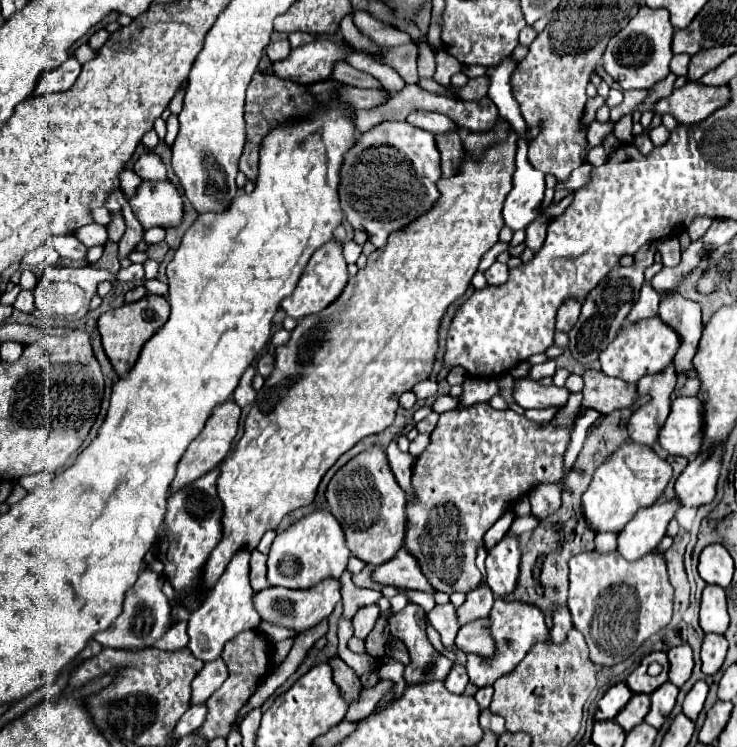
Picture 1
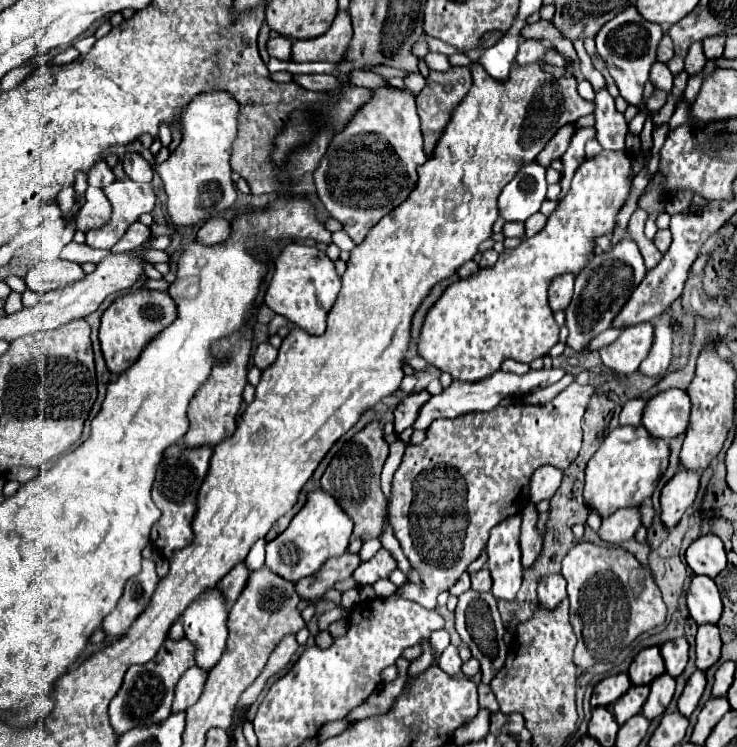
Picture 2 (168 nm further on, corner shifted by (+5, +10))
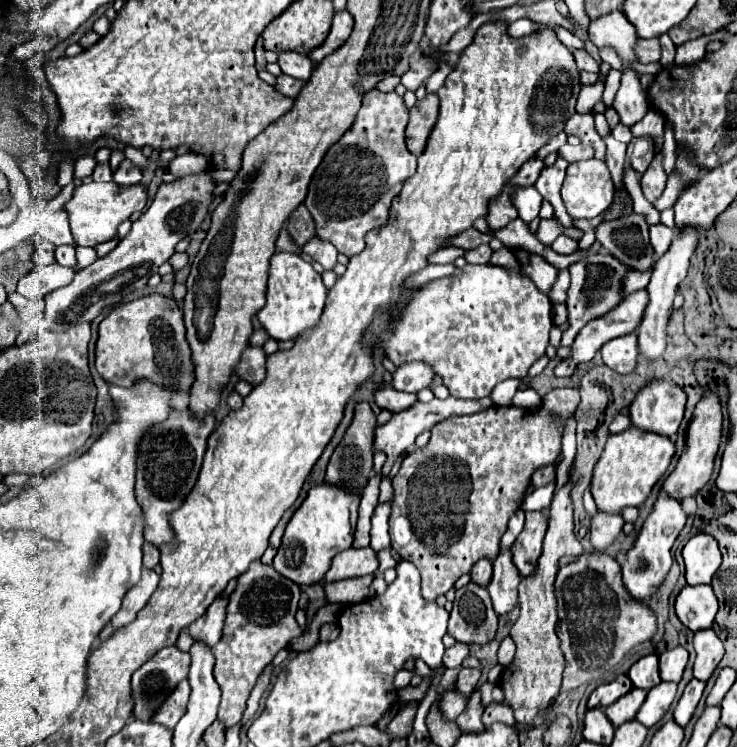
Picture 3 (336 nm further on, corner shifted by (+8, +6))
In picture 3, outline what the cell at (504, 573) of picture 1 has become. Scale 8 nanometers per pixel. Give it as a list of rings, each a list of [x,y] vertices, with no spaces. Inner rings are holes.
[[[501,552],[493,562],[493,578],[487,586],[497,614],[507,614],[515,608],[519,600],[517,596],[519,582],[521,582],[521,576],[515,564],[511,562],[511,552]]]

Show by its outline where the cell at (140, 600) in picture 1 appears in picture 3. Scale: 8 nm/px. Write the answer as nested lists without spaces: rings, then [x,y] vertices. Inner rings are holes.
[[[145,568],[143,570],[143,578],[125,594],[121,610],[111,620],[111,624],[115,626],[115,630],[121,628],[121,626],[131,624],[137,618],[137,612],[149,602],[149,598],[157,590],[157,582],[159,582],[159,574],[155,570]]]

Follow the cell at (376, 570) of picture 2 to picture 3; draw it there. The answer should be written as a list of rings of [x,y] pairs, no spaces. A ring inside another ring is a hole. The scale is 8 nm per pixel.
[[[361,576],[351,580],[337,580],[331,584],[325,584],[325,598],[327,602],[343,602],[343,604],[357,604],[367,598],[367,588],[371,584],[373,576]]]

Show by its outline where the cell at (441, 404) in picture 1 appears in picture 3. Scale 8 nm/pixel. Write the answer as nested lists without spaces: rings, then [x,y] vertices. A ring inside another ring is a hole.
[[[387,386],[383,390],[375,390],[375,402],[379,408],[387,408],[391,410],[393,414],[395,412],[401,412],[401,410],[407,410],[417,398],[415,394],[407,394],[407,392],[399,392],[395,390],[393,386]]]

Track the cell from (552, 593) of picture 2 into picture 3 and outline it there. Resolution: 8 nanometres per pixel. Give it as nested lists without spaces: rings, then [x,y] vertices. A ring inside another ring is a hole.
[[[527,512],[525,528],[511,548],[513,564],[517,566],[521,576],[533,574],[539,552],[541,552],[541,542],[543,542],[545,530],[547,530],[547,516],[543,512]]]

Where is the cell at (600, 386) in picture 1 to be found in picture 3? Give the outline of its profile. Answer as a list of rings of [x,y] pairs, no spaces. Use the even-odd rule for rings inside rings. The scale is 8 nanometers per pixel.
[[[555,388],[545,396],[545,404],[539,412],[529,412],[515,406],[491,406],[477,414],[451,416],[435,424],[427,446],[417,448],[403,460],[393,480],[395,494],[389,516],[389,534],[391,546],[399,552],[399,556],[413,562],[421,572],[421,592],[425,600],[435,600],[437,596],[451,590],[463,574],[471,572],[479,558],[495,560],[495,556],[499,556],[499,540],[507,530],[511,514],[515,514],[523,504],[531,474],[537,468],[555,462],[567,416],[575,414],[577,406],[579,390]],[[553,414],[561,418],[561,424],[551,420]]]

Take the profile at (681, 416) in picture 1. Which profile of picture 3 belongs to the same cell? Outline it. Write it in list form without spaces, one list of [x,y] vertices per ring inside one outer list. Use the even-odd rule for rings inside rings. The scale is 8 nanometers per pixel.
[[[651,380],[629,406],[631,422],[647,432],[675,436],[685,414],[687,394],[673,380]]]

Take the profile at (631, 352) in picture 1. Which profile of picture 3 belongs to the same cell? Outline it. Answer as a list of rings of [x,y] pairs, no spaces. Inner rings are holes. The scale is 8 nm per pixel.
[[[635,332],[625,334],[623,338],[613,338],[607,344],[603,344],[603,348],[601,348],[603,362],[619,374],[629,374],[635,368],[637,354],[639,354],[639,348],[637,348]]]

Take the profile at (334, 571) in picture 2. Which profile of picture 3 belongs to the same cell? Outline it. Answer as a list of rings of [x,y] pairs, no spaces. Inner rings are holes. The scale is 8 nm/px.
[[[367,546],[367,548],[349,548],[345,552],[339,552],[333,558],[333,564],[329,572],[325,574],[325,582],[335,582],[335,580],[345,580],[345,578],[357,578],[357,576],[367,576],[375,574],[379,568],[377,552]]]

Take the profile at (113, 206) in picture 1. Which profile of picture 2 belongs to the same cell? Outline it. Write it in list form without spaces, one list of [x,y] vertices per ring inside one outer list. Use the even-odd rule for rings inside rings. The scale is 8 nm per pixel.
[[[106,162],[96,164],[90,172],[88,172],[88,184],[96,186],[96,188],[106,188],[106,184],[112,184],[116,178],[110,170],[110,166]]]

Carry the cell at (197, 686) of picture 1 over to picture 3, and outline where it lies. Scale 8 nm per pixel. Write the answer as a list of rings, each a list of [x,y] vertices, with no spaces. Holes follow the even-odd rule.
[[[183,680],[177,684],[175,692],[171,692],[171,696],[159,706],[159,712],[155,712],[155,720],[157,724],[173,730],[175,724],[179,722],[179,718],[183,716],[185,712],[185,706],[187,706],[187,700],[189,700],[189,682]]]

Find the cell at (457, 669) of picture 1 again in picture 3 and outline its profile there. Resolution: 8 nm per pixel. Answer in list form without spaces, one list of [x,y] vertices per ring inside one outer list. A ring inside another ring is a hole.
[[[455,644],[451,648],[445,650],[445,656],[443,656],[443,664],[447,668],[459,668],[461,662],[469,656],[469,644]]]

